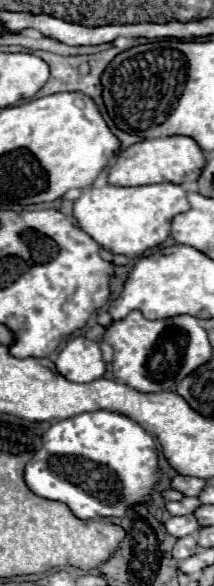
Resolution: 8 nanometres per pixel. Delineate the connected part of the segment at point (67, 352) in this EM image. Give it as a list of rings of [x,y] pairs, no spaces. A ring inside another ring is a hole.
[[[73,337],[67,340],[64,349],[60,351],[56,369],[68,381],[88,383],[100,379],[106,371],[106,365],[96,341],[90,341],[86,337]]]

